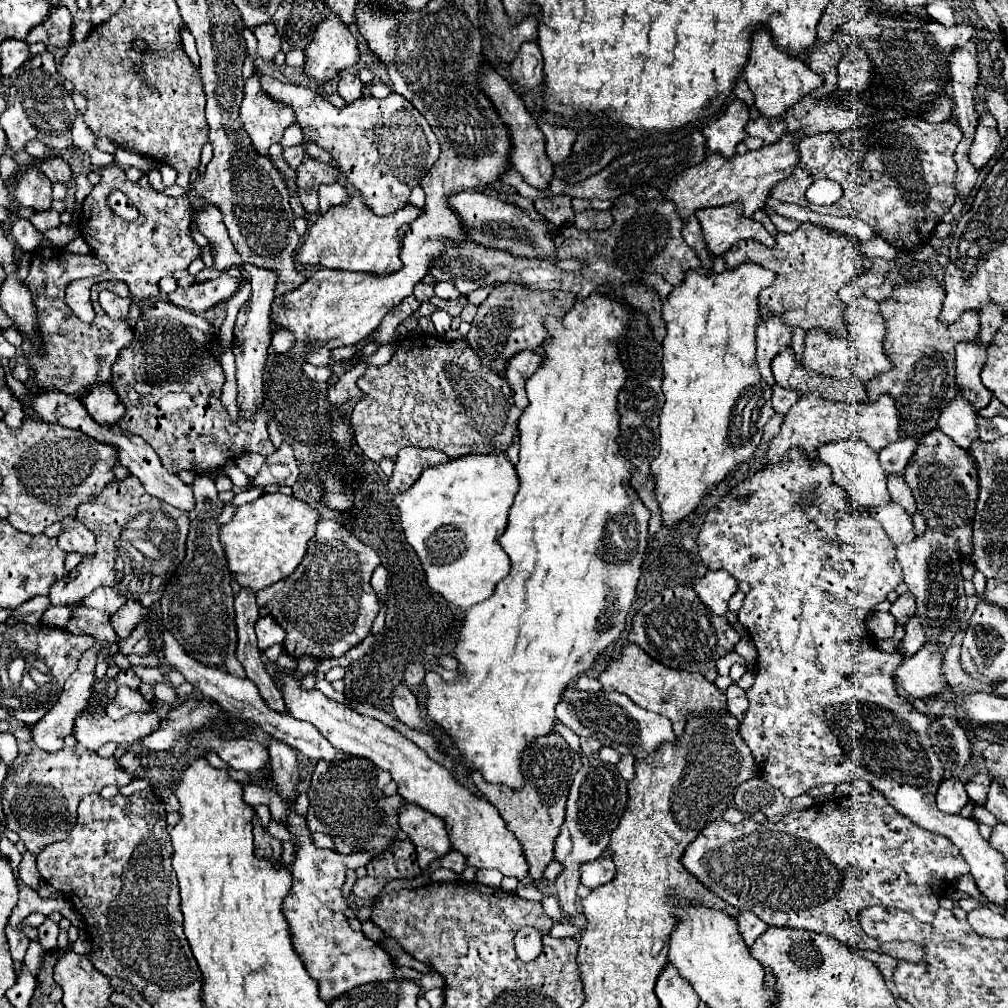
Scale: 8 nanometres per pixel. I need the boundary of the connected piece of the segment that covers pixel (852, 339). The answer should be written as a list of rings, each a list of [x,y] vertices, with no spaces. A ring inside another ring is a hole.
[[[848,308],[846,328],[848,328],[848,334],[844,338],[832,336],[830,332],[824,332],[822,328],[814,328],[806,332],[802,364],[810,370],[816,370],[832,378],[858,378],[862,382],[868,382],[880,372],[886,372],[888,368],[892,368],[892,360],[888,358],[884,350],[886,328],[884,328],[884,320],[880,314]]]

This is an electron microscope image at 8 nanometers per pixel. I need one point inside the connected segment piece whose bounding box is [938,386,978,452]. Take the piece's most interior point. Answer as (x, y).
(958, 420)

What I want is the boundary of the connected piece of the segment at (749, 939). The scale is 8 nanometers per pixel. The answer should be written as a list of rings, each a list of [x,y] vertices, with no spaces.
[[[738,910],[738,916],[736,916],[738,924],[740,924],[740,932],[742,932],[742,938],[746,940],[746,946],[750,946],[760,934],[764,934],[768,930],[766,922],[762,922],[754,912],[748,912],[748,910]]]

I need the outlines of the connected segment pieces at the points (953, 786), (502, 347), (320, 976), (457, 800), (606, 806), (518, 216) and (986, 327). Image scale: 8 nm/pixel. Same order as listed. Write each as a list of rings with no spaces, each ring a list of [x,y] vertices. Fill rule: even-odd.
[[[956,776],[942,780],[942,784],[938,786],[938,794],[936,794],[938,808],[946,814],[958,814],[970,800],[964,786],[966,784]]]
[[[494,284],[494,290],[490,296],[478,306],[478,312],[472,320],[472,328],[468,332],[468,344],[474,352],[478,352],[482,364],[504,372],[506,362],[510,356],[522,352],[522,350],[538,350],[542,342],[546,340],[548,332],[544,330],[544,316],[564,316],[576,296],[570,292],[560,290],[532,290],[522,284]]]
[[[294,810],[290,812],[288,824],[290,832],[300,840],[300,844],[296,846],[296,860],[290,864],[294,882],[292,892],[284,904],[284,912],[286,920],[290,922],[294,948],[302,956],[308,974],[320,984],[320,998],[330,1004],[344,992],[350,992],[362,984],[394,980],[396,966],[390,954],[374,940],[366,938],[362,932],[352,930],[346,916],[346,910],[350,908],[348,900],[342,894],[346,872],[348,869],[366,866],[372,858],[370,852],[360,850],[342,855],[334,850],[314,848],[304,816],[298,816]]]
[[[280,670],[272,672],[272,680],[278,682],[278,690],[286,702],[290,716],[298,720],[306,720],[318,728],[318,732],[338,750],[362,756],[372,760],[378,768],[388,770],[392,780],[398,784],[398,792],[404,800],[426,808],[428,812],[442,818],[450,830],[450,840],[454,850],[466,856],[466,866],[482,868],[496,868],[504,876],[516,876],[522,880],[528,874],[528,864],[522,854],[522,846],[516,836],[506,828],[500,812],[482,796],[472,794],[466,786],[462,786],[454,776],[440,766],[438,762],[430,760],[424,750],[420,750],[414,742],[406,736],[396,732],[394,728],[382,724],[376,718],[362,716],[344,704],[338,704],[326,698],[320,690],[306,690],[302,688],[302,678],[294,678],[294,674],[286,674]]]
[[[612,764],[582,766],[576,772],[574,782],[570,786],[568,802],[566,802],[566,818],[560,828],[560,834],[556,836],[556,846],[554,846],[554,862],[560,862],[564,866],[556,878],[556,892],[558,892],[558,902],[564,910],[564,914],[580,930],[584,930],[584,926],[586,926],[586,920],[578,912],[578,906],[576,906],[580,864],[602,856],[602,852],[608,846],[612,830],[618,826],[618,820],[624,814],[626,800],[628,800],[626,780],[616,772],[616,766],[612,766]]]
[[[474,190],[454,194],[450,198],[450,206],[454,208],[454,212],[458,212],[462,222],[466,224],[466,232],[470,232],[468,240],[482,244],[486,248],[510,250],[514,256],[552,260],[554,248],[556,248],[552,240],[552,226],[548,222],[532,222],[526,216],[526,212],[520,210],[518,206]]]
[[[986,302],[980,308],[980,334],[978,334],[978,342],[990,344],[994,334],[1002,326],[1002,320],[1004,320],[1002,308],[998,308],[996,302]]]

